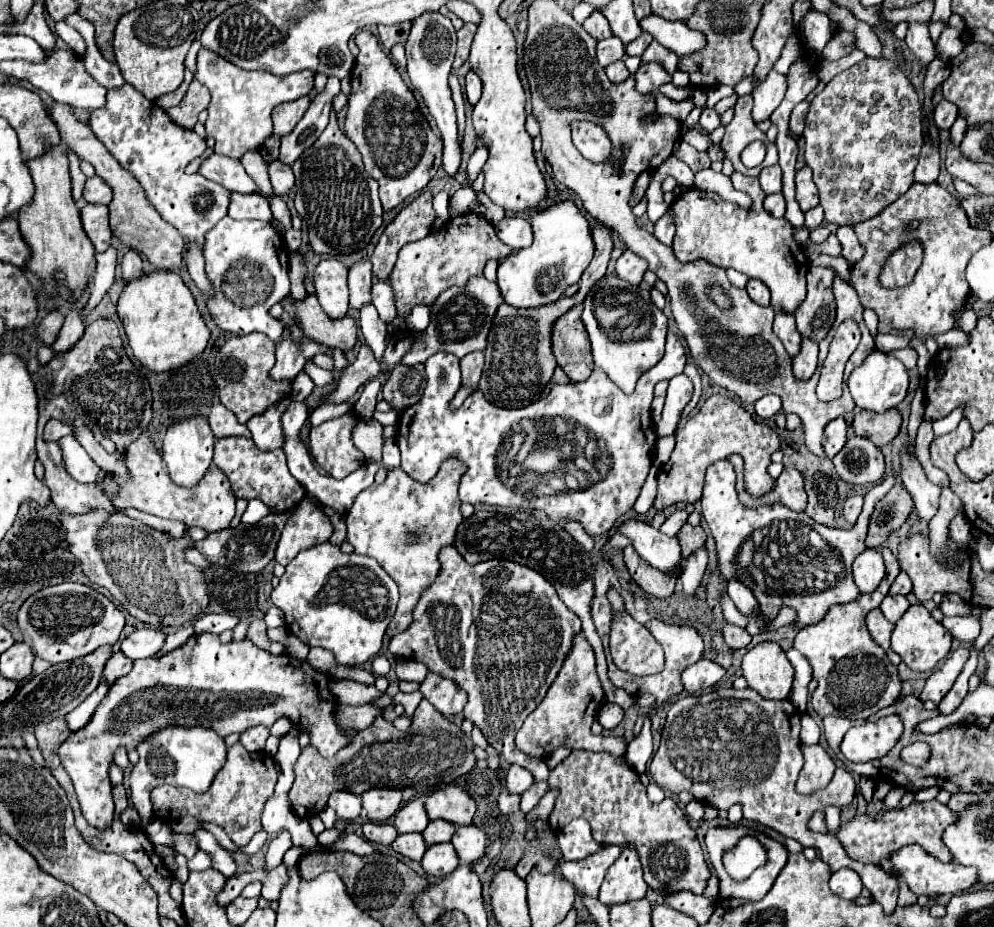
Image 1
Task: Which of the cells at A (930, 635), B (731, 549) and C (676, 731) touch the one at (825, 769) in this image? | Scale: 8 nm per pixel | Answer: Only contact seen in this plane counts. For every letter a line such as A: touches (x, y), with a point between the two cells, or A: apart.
A: apart
B: apart
C: touches (801, 770)

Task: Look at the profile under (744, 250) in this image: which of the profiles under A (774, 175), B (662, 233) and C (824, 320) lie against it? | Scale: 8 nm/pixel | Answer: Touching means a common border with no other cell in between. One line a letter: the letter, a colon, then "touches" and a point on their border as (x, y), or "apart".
A: touches (761, 186)
B: touches (674, 226)
C: touches (806, 291)

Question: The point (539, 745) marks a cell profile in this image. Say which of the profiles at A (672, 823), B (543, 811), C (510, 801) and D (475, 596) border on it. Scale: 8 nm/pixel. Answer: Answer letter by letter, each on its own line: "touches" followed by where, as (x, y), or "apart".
A: touches (598, 751)
B: apart
C: apart
D: touches (539, 703)

